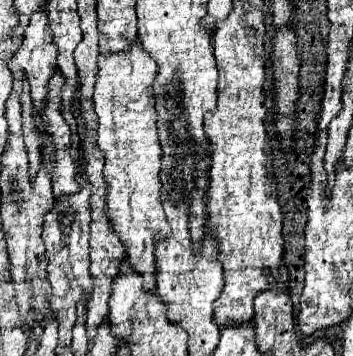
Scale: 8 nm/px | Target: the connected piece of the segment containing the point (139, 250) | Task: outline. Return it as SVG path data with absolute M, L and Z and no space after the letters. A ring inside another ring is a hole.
M135 43L125 53L99 55L99 77L95 85L95 113L97 113L97 145L105 153L107 175L107 215L115 221L127 259L135 271L145 279L147 289L155 287L155 237L167 235L167 219L161 207L161 145L157 137L157 111L153 99L153 79L157 73L155 61Z

